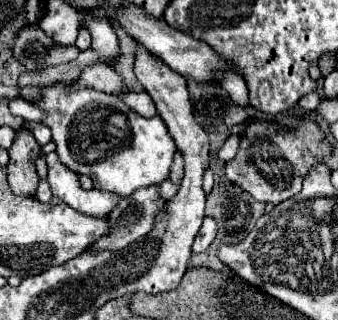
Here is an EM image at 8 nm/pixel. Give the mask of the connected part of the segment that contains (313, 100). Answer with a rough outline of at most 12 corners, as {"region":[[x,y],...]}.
{"region":[[315,91],[297,103],[303,113],[317,109],[319,95]]}

